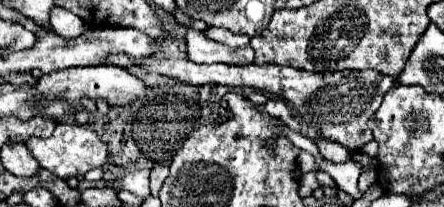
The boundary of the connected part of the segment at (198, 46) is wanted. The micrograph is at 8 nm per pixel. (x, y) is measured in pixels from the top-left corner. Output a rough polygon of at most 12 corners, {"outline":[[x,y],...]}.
{"outline":[[185,33],[187,59],[195,63],[253,63],[251,47],[231,49],[205,37]]}

